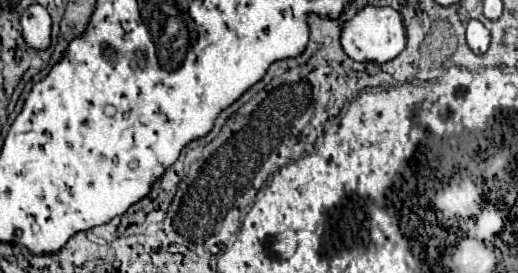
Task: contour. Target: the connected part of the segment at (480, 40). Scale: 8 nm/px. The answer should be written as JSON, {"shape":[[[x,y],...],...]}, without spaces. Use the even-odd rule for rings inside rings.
{"shape":[[[470,20],[466,26],[466,42],[474,54],[484,54],[490,46],[490,32],[480,20]]]}

